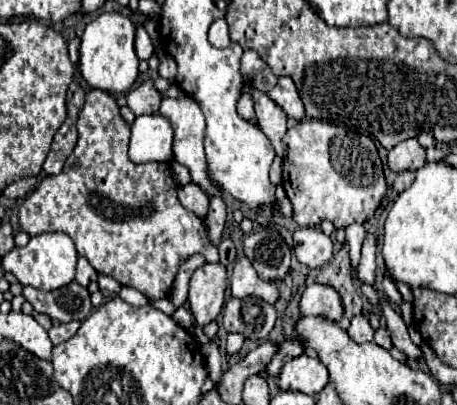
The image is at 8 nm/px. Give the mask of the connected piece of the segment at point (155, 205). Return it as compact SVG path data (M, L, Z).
M91 90L87 94L87 102L77 120L77 132L77 144L67 156L63 170L59 174L45 176L21 204L19 222L29 236L43 232L63 232L71 236L79 256L85 256L97 272L113 276L121 286L139 290L147 300L167 298L181 262L193 254L203 254L207 262L219 260L217 246L207 238L205 222L181 206L171 166L159 162L135 164L129 160L127 148L131 130L119 116L119 106L111 94L103 90Z

